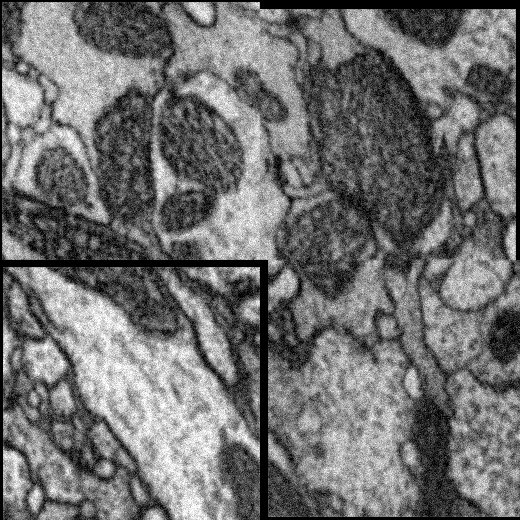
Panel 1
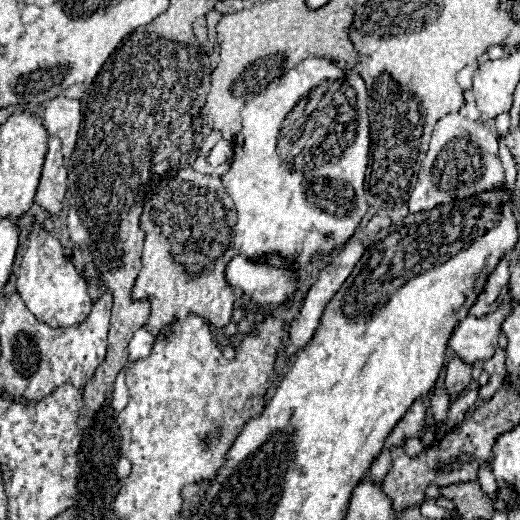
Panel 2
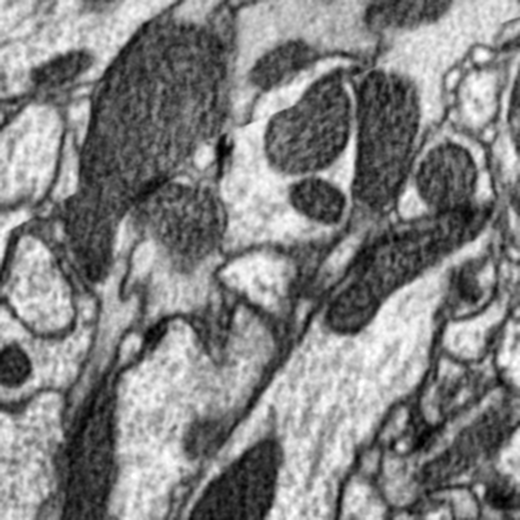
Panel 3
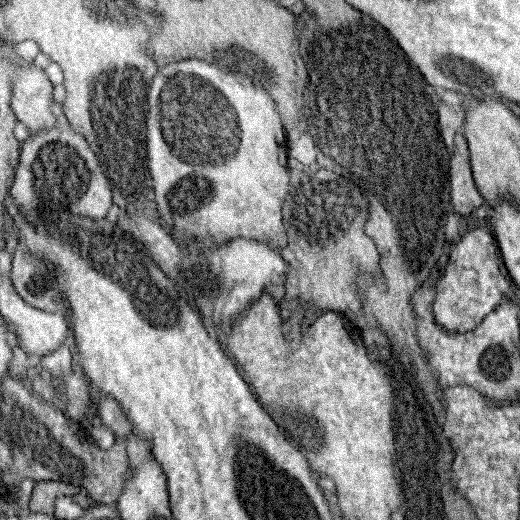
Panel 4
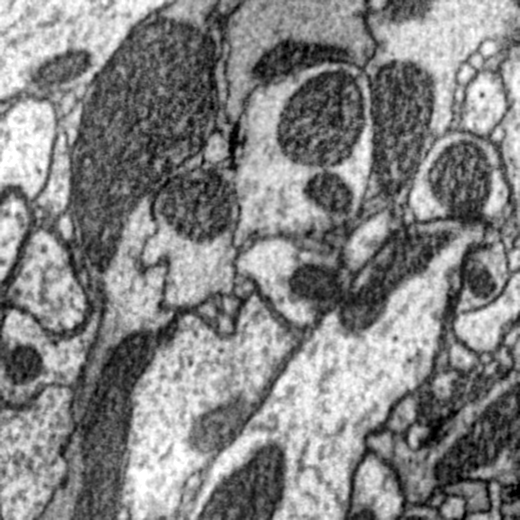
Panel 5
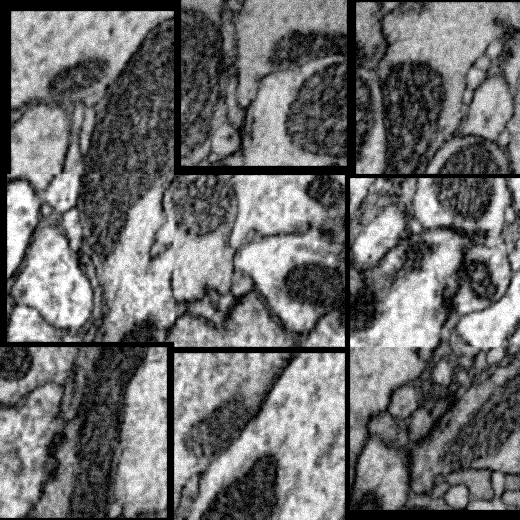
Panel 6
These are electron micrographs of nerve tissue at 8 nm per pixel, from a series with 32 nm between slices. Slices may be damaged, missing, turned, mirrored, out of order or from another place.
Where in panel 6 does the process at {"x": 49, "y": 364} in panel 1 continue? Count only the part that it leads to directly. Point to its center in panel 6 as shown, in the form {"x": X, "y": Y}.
{"x": 487, "y": 332}

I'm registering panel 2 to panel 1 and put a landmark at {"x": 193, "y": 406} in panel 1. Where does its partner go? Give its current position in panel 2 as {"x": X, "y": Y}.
{"x": 325, "y": 387}

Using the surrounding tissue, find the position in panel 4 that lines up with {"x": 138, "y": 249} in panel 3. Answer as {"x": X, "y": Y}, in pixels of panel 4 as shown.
{"x": 369, "y": 244}

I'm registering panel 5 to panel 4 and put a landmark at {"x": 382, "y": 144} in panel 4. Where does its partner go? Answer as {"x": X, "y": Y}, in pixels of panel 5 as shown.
{"x": 137, "y": 144}

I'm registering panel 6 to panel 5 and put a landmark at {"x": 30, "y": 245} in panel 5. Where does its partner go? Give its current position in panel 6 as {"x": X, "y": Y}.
{"x": 37, "y": 240}

